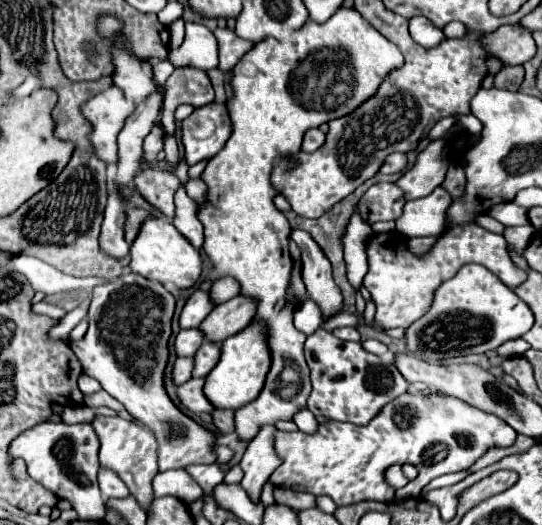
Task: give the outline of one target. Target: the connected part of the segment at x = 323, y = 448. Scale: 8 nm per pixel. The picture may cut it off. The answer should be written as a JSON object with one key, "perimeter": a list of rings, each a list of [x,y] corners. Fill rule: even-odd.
{"perimeter":[[[405,392],[391,400],[367,426],[355,426],[349,422],[327,422],[309,436],[299,430],[295,432],[275,432],[275,452],[283,460],[281,466],[271,474],[269,482],[279,488],[291,488],[309,494],[327,494],[337,506],[357,504],[361,500],[379,500],[389,502],[395,496],[395,490],[385,482],[385,470],[393,464],[413,464],[419,470],[419,476],[411,482],[411,496],[419,496],[421,490],[437,476],[449,472],[461,472],[471,468],[489,448],[507,448],[515,442],[517,432],[497,418],[495,414],[483,412],[455,396],[439,396],[425,392]]]}

